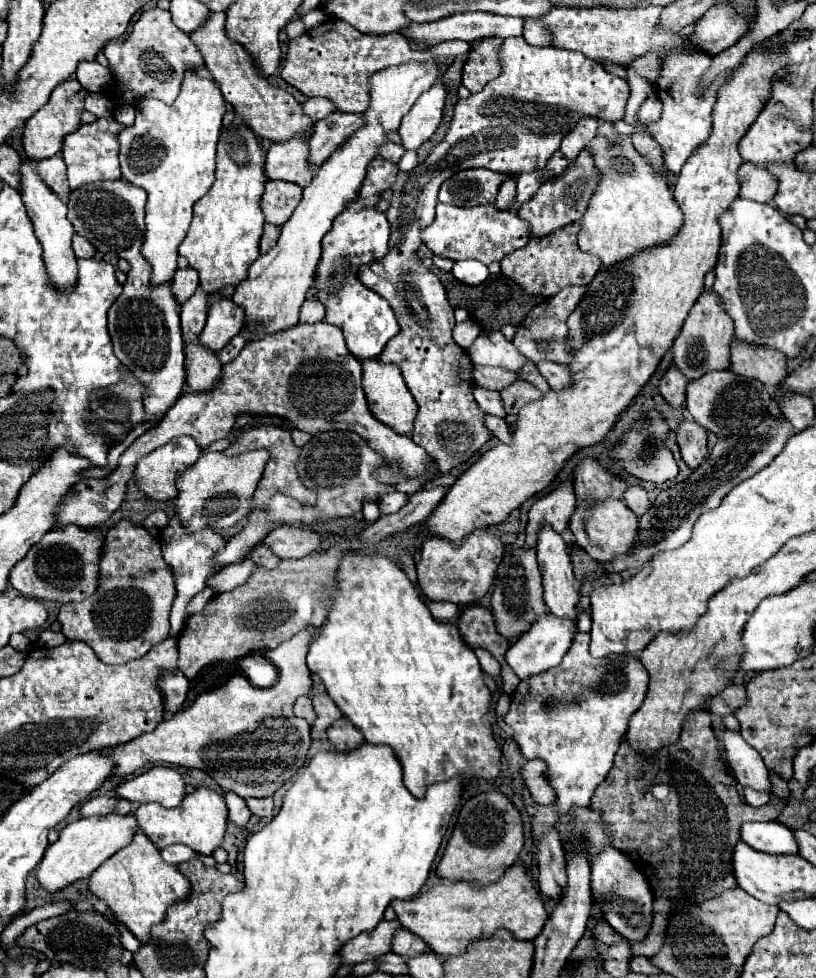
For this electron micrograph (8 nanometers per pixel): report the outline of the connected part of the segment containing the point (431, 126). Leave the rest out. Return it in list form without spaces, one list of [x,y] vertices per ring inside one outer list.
[[[441,82],[437,86],[431,86],[427,92],[419,96],[419,100],[401,120],[399,136],[403,148],[417,150],[423,142],[427,142],[433,136],[443,118],[445,96],[447,92]]]

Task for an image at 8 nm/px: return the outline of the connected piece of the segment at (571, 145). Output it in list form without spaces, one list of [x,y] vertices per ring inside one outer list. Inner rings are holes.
[[[581,118],[581,122],[577,122],[577,126],[569,134],[565,134],[559,150],[569,160],[575,160],[577,154],[589,144],[593,134],[597,134],[597,128],[599,128],[599,120],[597,118]]]

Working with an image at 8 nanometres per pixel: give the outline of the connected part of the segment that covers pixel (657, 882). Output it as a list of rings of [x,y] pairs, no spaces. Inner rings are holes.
[[[707,710],[689,712],[679,740],[663,746],[661,750],[657,750],[653,754],[643,754],[643,752],[633,750],[629,746],[629,742],[623,738],[621,746],[615,754],[613,768],[609,770],[607,778],[597,786],[597,790],[591,798],[591,810],[599,812],[601,826],[607,832],[607,836],[611,838],[611,844],[617,850],[621,850],[643,872],[643,876],[647,878],[647,882],[653,888],[653,894],[657,896],[653,902],[655,912],[653,912],[653,924],[649,928],[649,934],[641,942],[631,944],[631,954],[649,958],[659,952],[659,948],[663,944],[665,926],[667,926],[667,912],[673,908],[671,900],[683,898],[683,900],[699,904],[705,898],[713,898],[717,894],[721,894],[723,890],[737,886],[735,878],[733,878],[733,868],[731,868],[731,854],[733,854],[733,846],[739,840],[741,824],[743,822],[777,820],[787,804],[789,804],[789,798],[779,798],[779,796],[775,796],[763,808],[751,808],[741,802],[737,788],[735,788],[735,778],[721,766],[719,742],[713,736]],[[655,784],[669,786],[669,796],[663,802],[653,796]]]

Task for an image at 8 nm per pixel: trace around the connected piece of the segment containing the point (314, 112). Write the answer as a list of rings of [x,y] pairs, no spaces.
[[[309,98],[309,100],[303,104],[303,110],[305,110],[307,116],[311,116],[311,118],[317,122],[317,120],[333,114],[337,108],[335,108],[335,104],[333,104],[331,100],[327,100],[327,98]]]

